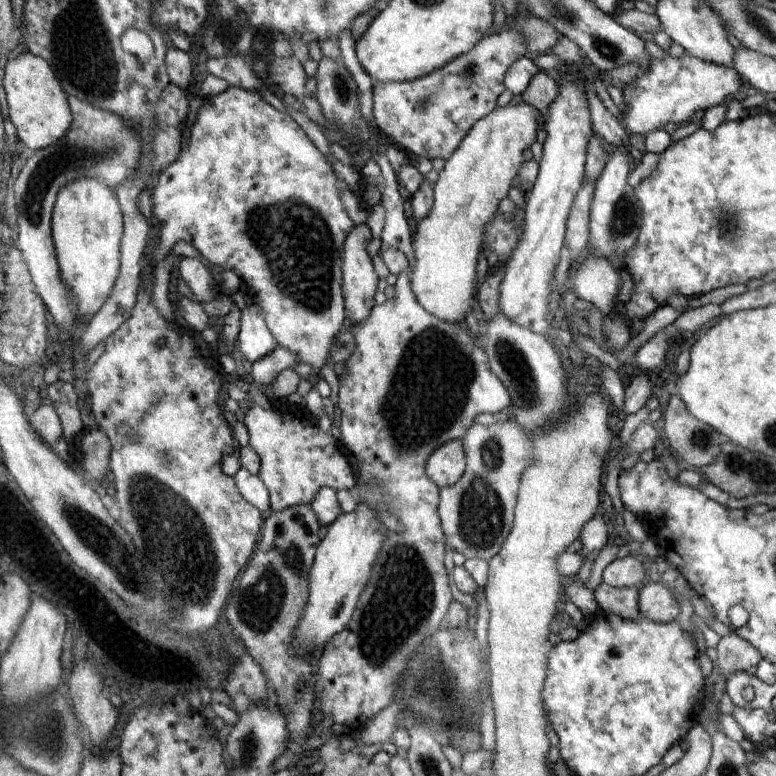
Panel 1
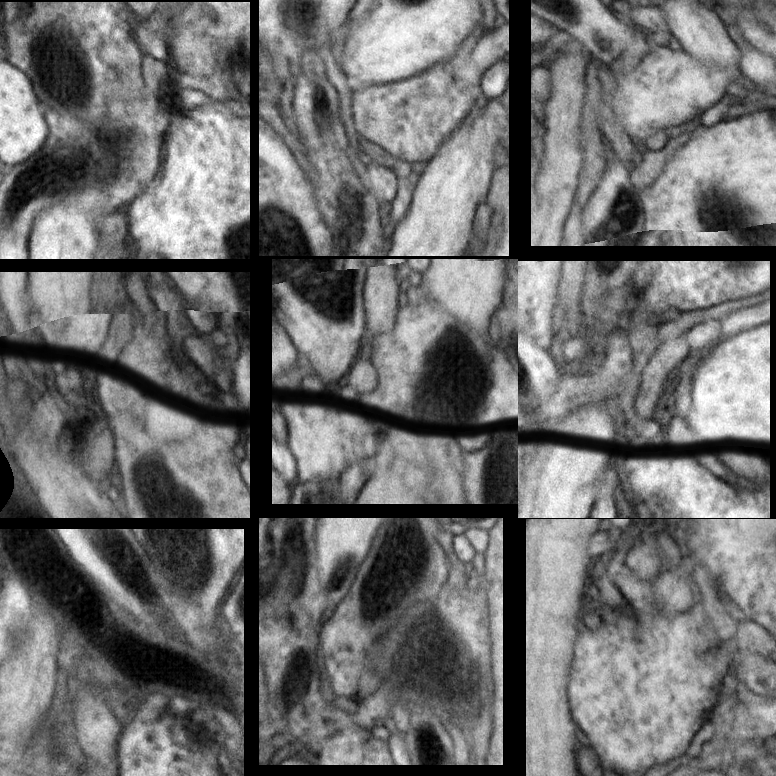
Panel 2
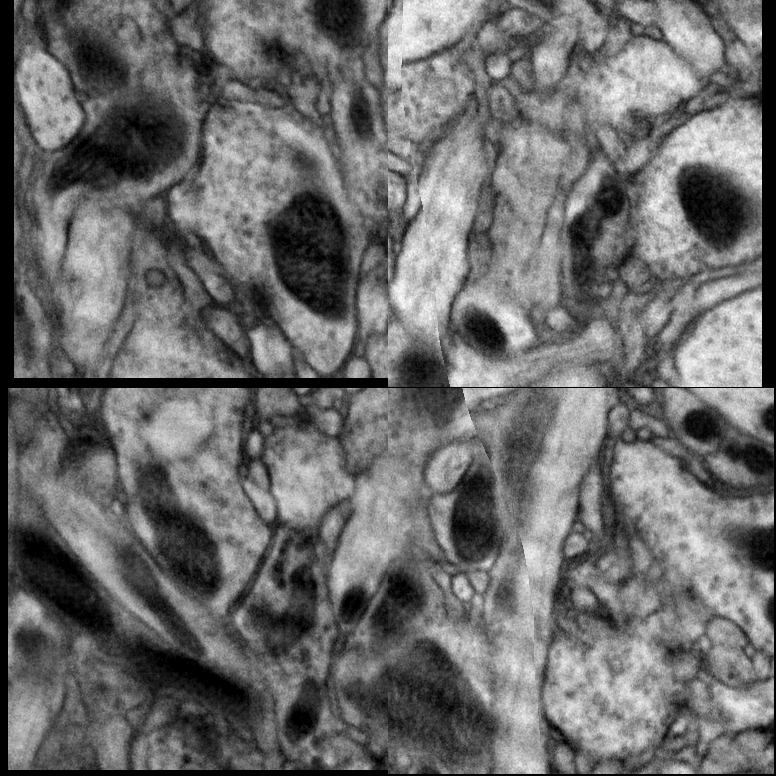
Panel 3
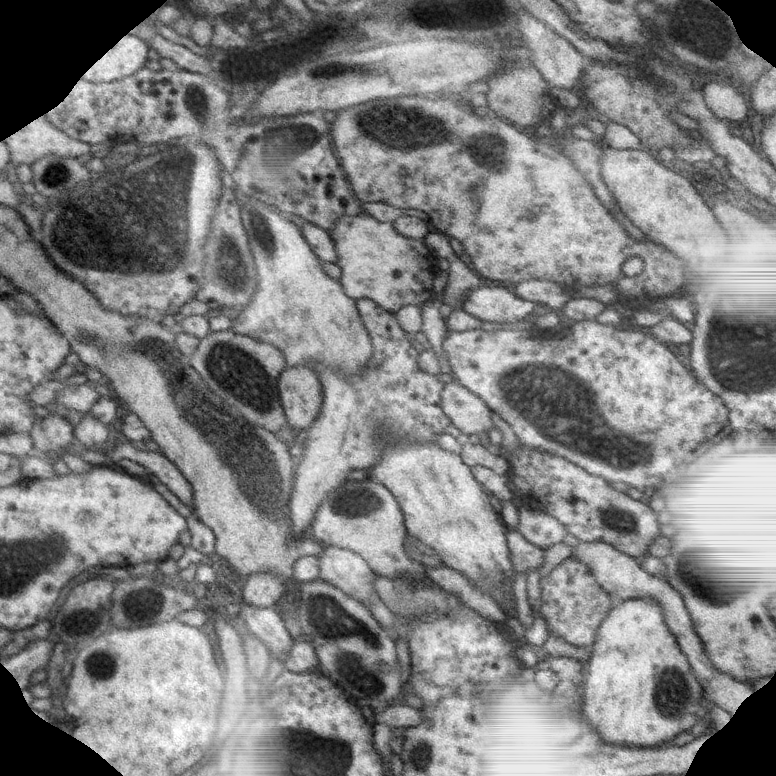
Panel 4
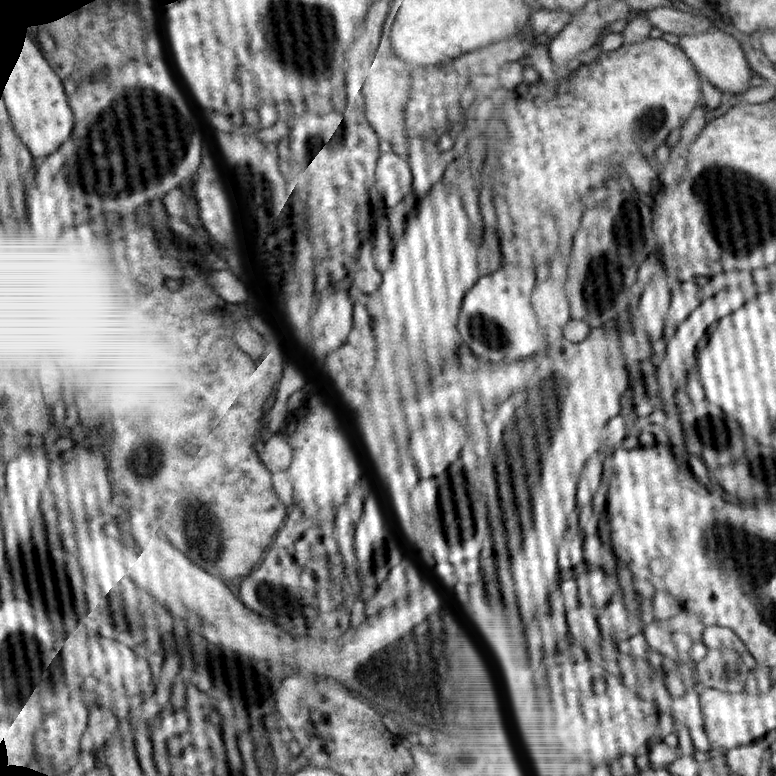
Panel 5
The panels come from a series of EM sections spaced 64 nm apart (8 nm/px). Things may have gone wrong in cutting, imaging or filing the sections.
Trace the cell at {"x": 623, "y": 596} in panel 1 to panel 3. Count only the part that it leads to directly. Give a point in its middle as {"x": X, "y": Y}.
{"x": 586, "y": 576}

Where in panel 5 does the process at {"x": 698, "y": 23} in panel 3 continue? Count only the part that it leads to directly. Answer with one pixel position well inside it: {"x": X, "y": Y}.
{"x": 720, "y": 61}

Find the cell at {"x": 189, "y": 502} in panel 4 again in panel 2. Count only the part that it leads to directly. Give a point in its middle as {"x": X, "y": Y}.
{"x": 605, "y": 512}

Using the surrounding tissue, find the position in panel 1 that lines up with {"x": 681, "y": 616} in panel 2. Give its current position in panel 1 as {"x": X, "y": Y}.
{"x": 659, "y": 629}

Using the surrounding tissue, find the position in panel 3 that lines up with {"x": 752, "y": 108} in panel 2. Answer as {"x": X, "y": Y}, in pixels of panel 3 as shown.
{"x": 736, "y": 96}

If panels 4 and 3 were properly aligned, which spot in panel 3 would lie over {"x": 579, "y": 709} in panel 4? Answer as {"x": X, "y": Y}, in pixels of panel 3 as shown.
{"x": 499, "y": 22}

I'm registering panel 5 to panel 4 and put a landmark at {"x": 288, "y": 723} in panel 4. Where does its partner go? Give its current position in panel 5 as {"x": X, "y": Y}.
{"x": 711, "y": 244}

